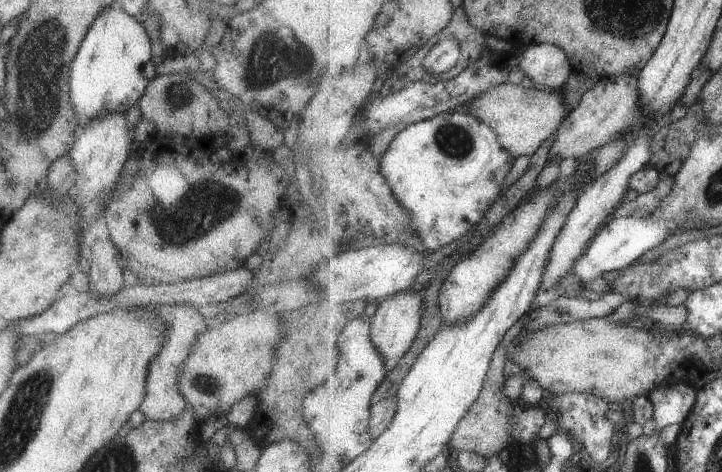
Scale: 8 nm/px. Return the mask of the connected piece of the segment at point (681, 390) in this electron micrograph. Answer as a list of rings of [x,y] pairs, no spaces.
[[[678,382],[672,387],[658,387],[650,399],[654,403],[656,431],[673,424],[684,424],[698,402],[698,393],[688,382]]]

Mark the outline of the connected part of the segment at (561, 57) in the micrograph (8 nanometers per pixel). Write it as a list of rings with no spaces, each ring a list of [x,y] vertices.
[[[552,43],[516,46],[514,52],[535,86],[547,90],[562,90],[575,71],[569,54]]]

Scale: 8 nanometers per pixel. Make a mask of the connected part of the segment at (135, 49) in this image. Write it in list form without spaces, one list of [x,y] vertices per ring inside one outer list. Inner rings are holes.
[[[118,4],[104,7],[93,20],[80,48],[71,62],[70,96],[81,126],[106,111],[127,110],[138,103],[148,83],[154,78],[150,37],[135,16]]]

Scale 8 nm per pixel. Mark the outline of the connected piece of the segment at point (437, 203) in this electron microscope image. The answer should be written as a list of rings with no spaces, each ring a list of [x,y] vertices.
[[[467,109],[446,111],[435,117],[408,125],[391,144],[382,162],[383,173],[389,178],[401,203],[413,214],[413,229],[426,238],[426,246],[444,248],[484,220],[501,197],[504,182],[516,164],[516,157],[501,143],[497,130]]]

